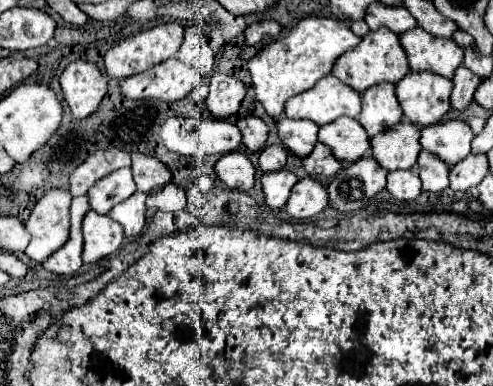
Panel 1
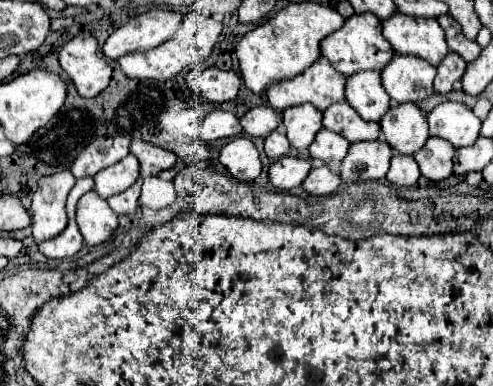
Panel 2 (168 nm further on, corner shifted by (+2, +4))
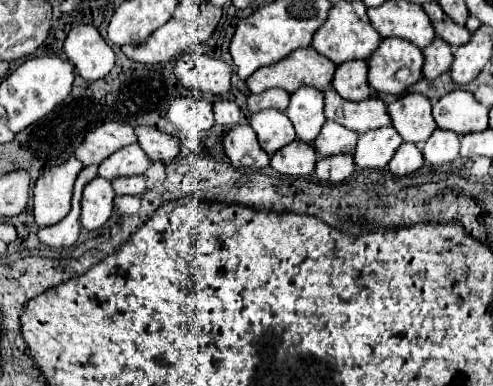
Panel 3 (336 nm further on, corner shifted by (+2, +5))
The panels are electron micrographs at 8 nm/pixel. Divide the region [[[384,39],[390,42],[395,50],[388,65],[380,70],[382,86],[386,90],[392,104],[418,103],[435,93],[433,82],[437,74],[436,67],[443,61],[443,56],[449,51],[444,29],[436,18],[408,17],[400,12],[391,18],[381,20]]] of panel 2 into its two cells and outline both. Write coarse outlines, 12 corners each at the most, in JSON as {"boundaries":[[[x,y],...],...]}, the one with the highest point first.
{"boundaries":[[[400,12],[381,20],[398,54],[438,67],[449,51],[436,18]],[[395,53],[379,72],[392,104],[435,93],[436,67]]]}

